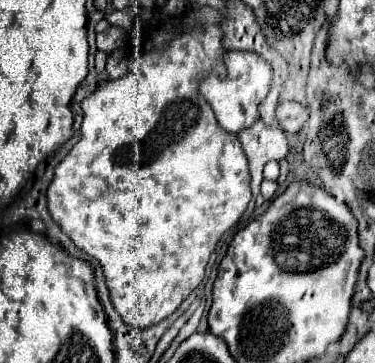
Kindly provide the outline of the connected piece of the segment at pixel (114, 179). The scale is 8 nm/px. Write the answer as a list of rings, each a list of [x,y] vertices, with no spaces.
[[[204,27],[202,35],[180,35],[174,39],[174,43],[170,43],[170,47],[166,47],[166,51],[146,53],[144,57],[132,61],[128,65],[128,71],[120,79],[108,79],[104,85],[100,85],[90,97],[82,101],[84,121],[82,121],[80,141],[56,167],[54,179],[48,187],[48,209],[50,209],[52,219],[62,227],[62,231],[74,241],[74,245],[80,251],[100,261],[112,305],[116,313],[122,317],[122,321],[132,327],[146,329],[150,325],[156,325],[180,307],[180,303],[202,283],[208,259],[212,251],[216,249],[220,237],[224,235],[226,229],[238,223],[238,219],[246,211],[250,197],[252,197],[248,159],[246,159],[246,153],[242,149],[238,135],[228,133],[218,125],[212,107],[198,93],[198,71],[206,71],[206,67],[218,67],[218,59],[222,59],[222,51],[224,51],[222,35],[218,35],[218,29]]]

